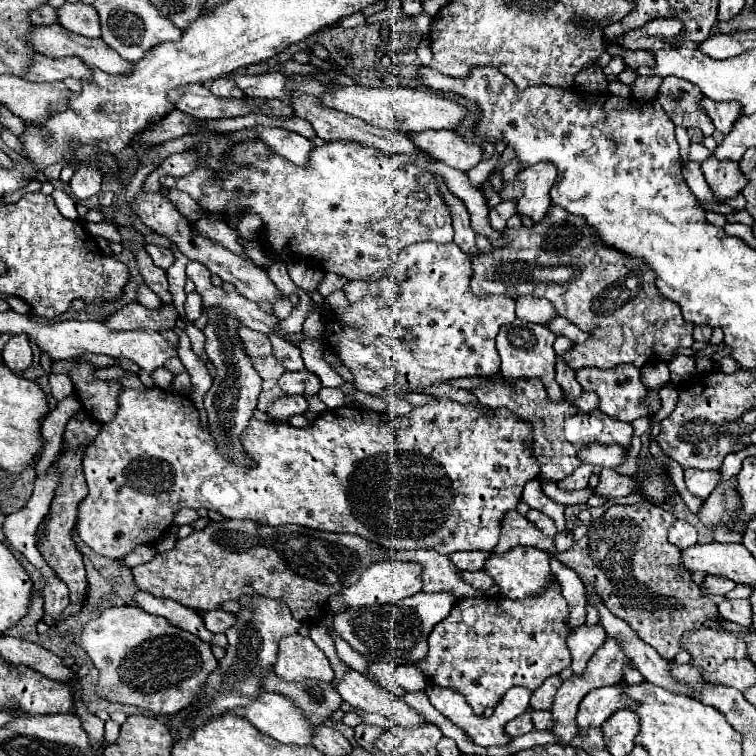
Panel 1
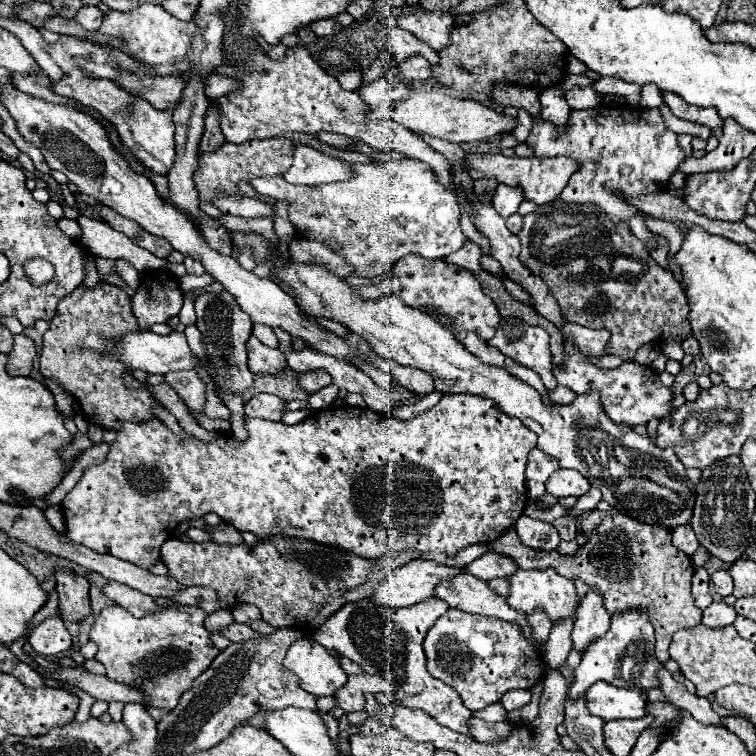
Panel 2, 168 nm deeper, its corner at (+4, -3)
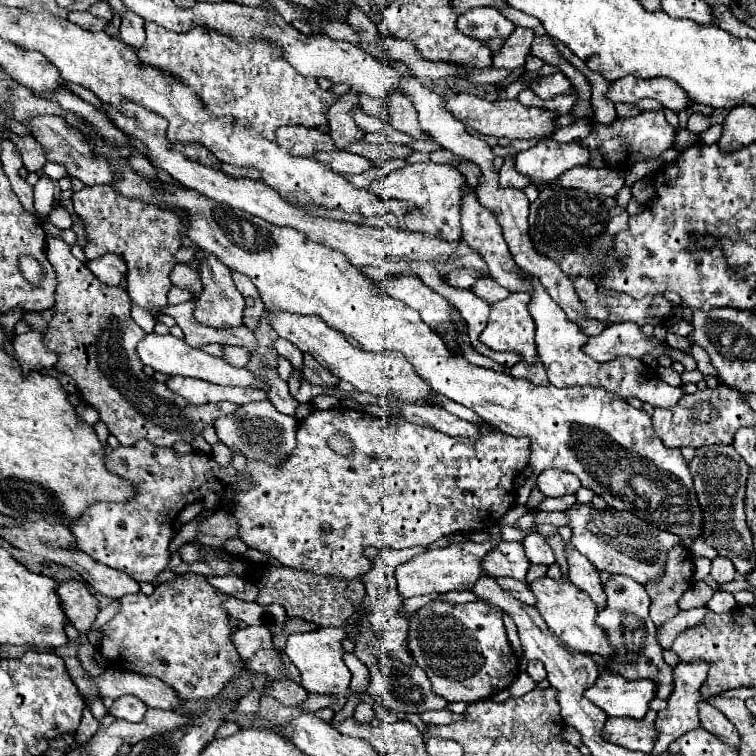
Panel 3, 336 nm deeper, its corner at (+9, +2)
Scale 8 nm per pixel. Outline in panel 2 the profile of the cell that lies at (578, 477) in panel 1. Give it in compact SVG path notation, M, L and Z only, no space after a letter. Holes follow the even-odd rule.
M558 469L550 479L546 481L546 493L554 495L556 499L560 497L580 497L590 489L590 483L574 469Z

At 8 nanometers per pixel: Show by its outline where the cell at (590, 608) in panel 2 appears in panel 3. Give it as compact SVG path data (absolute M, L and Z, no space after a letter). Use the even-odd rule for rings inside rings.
M571 544L567 546L567 562L569 562L569 580L577 588L585 590L597 604L597 610L601 612L605 608L605 592L601 586L599 570L583 554L577 554L577 550L573 550Z

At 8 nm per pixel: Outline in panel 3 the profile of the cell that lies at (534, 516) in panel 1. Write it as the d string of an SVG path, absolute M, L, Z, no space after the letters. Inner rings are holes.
M535 530L535 532L529 532L523 540L521 540L521 546L527 554L527 558L533 562L533 564L547 564L551 566L555 562L555 556L553 556L553 550L551 546L547 544L547 540Z

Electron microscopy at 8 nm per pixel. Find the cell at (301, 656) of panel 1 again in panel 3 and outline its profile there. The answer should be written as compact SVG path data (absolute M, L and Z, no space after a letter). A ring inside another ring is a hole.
M319 628L307 634L291 634L287 638L287 646L283 652L301 672L301 686L309 694L345 694L345 696L349 694L351 672L343 662L343 648L341 648L343 638L345 638L343 628Z

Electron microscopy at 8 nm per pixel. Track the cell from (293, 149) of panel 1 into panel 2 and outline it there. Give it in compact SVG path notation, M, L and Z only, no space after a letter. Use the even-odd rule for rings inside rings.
M302 145L294 151L294 163L290 171L286 171L284 179L294 185L322 185L332 181L348 181L352 175L350 163Z

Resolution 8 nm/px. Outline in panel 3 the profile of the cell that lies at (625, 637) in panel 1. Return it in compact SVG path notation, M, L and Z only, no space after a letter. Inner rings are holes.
M707 700L699 702L699 720L701 720L701 726L705 730L709 730L711 734L715 734L719 740L723 740L735 748L739 746L739 734L737 734L735 726Z

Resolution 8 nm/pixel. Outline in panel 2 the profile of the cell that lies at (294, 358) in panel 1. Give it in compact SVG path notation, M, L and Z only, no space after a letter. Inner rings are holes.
M258 323L253 324L253 332L252 332L264 345L277 348L278 347L278 339L274 334L272 328L268 326L264 326Z

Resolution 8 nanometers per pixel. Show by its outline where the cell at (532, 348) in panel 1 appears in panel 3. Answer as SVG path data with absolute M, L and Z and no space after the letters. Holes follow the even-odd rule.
M513 292L491 306L491 314L479 340L497 352L515 352L525 362L537 360L533 346L533 318L529 318L527 292Z

